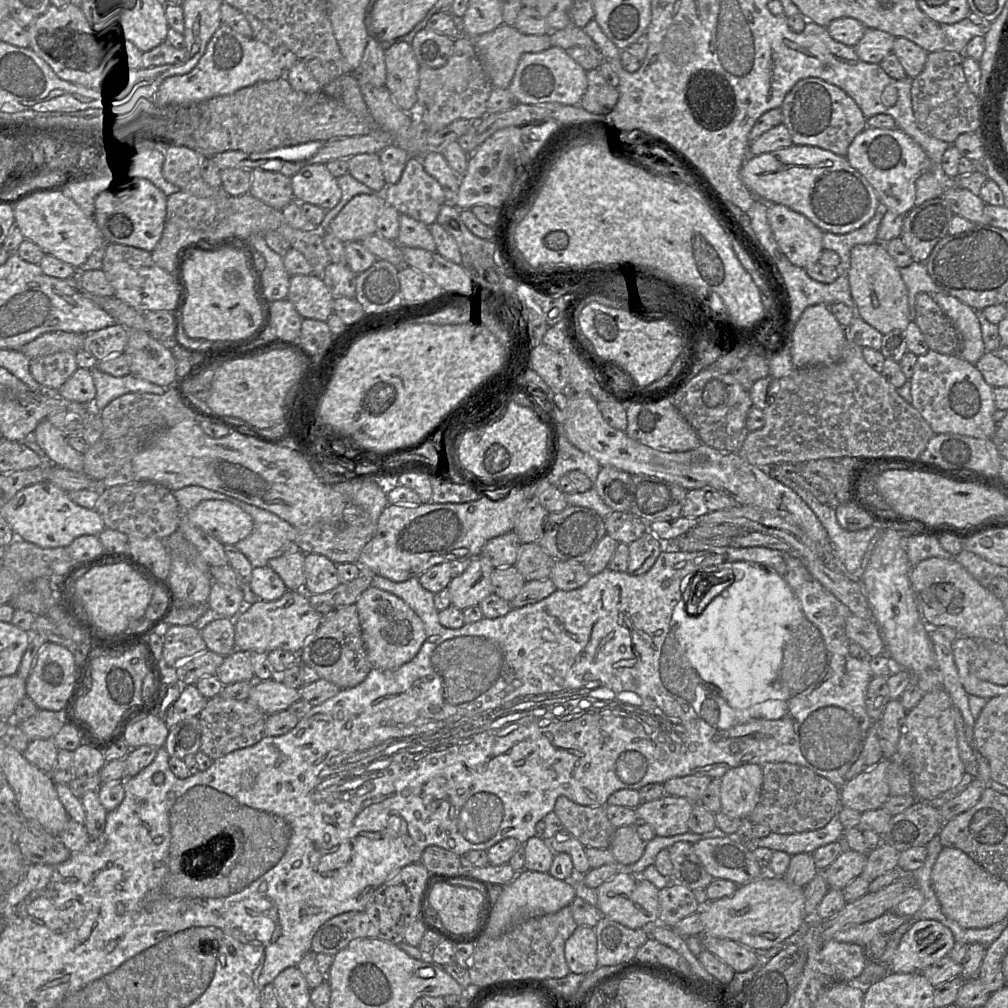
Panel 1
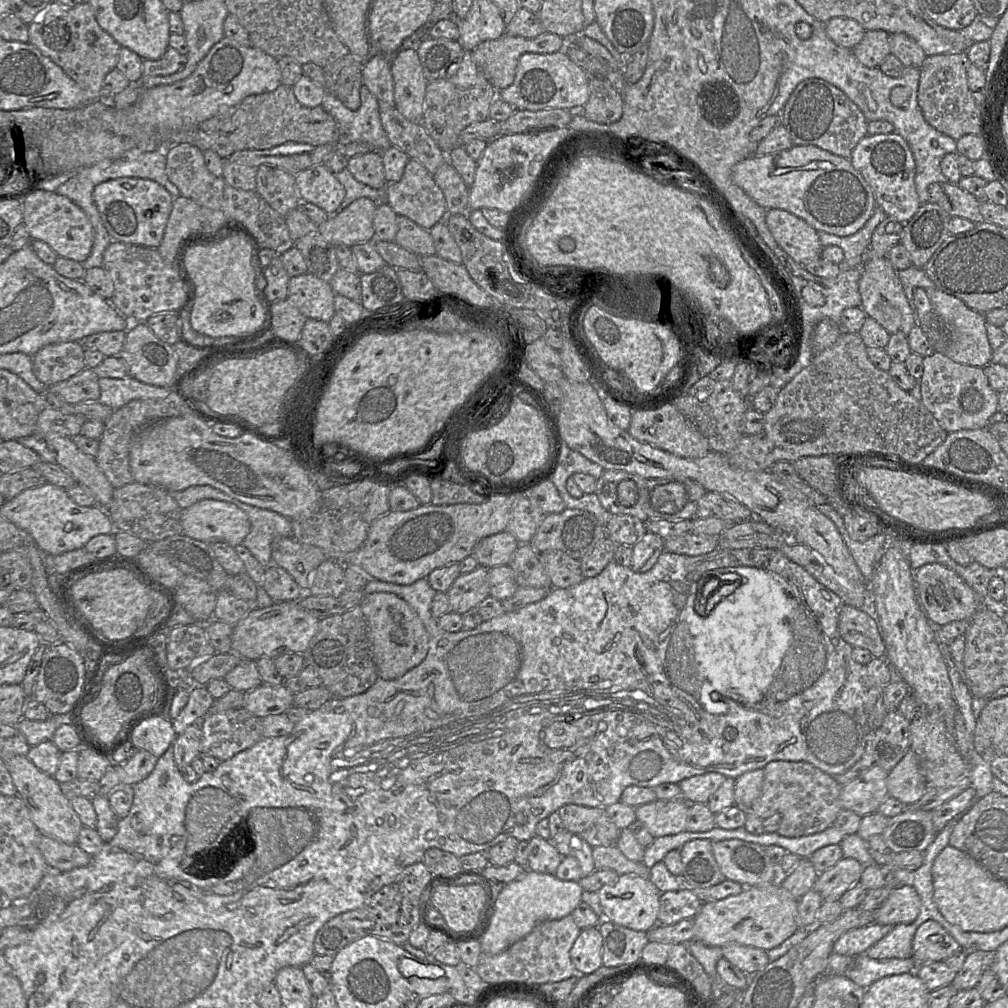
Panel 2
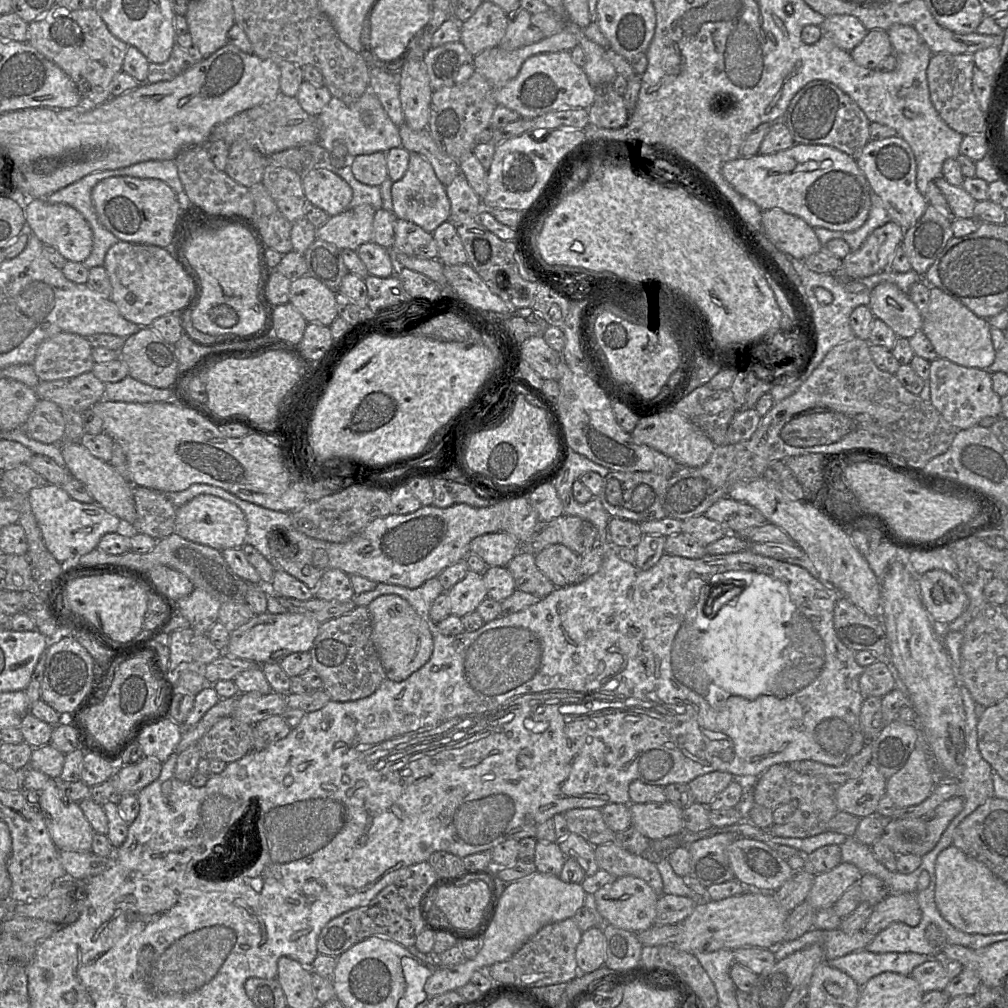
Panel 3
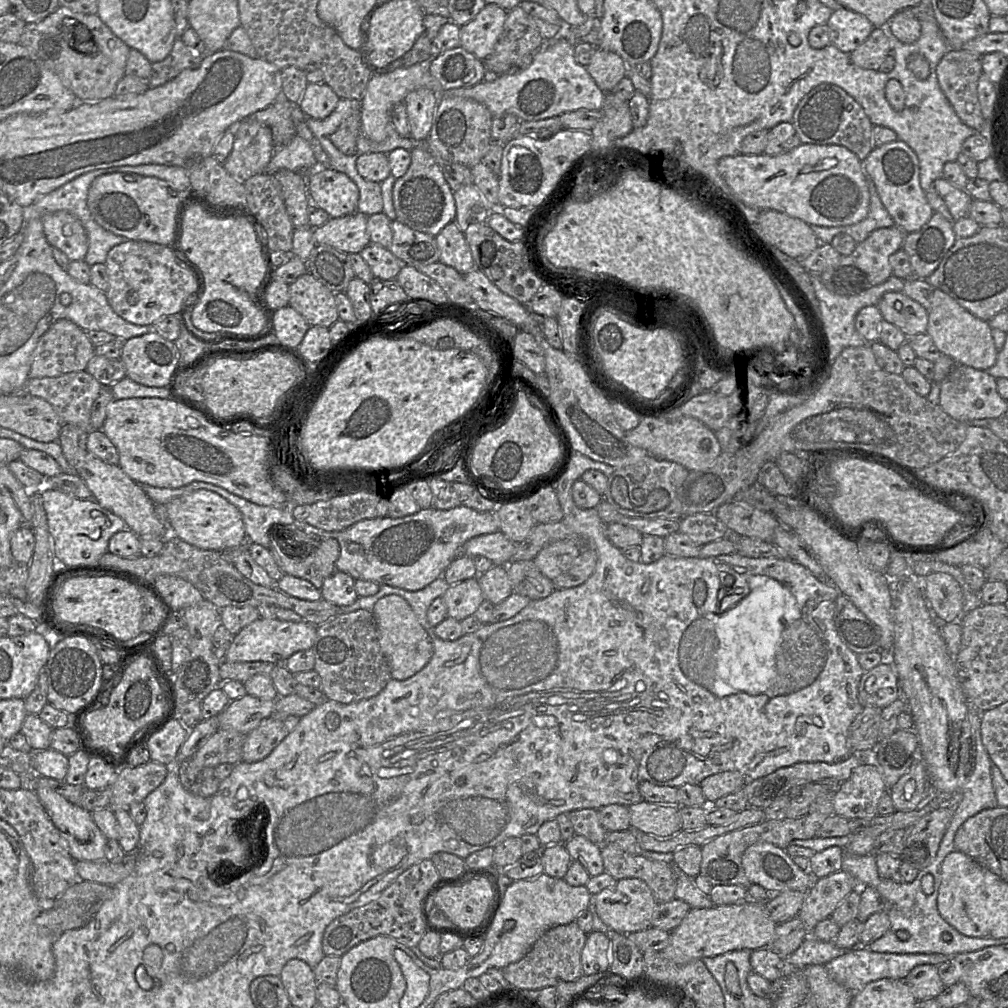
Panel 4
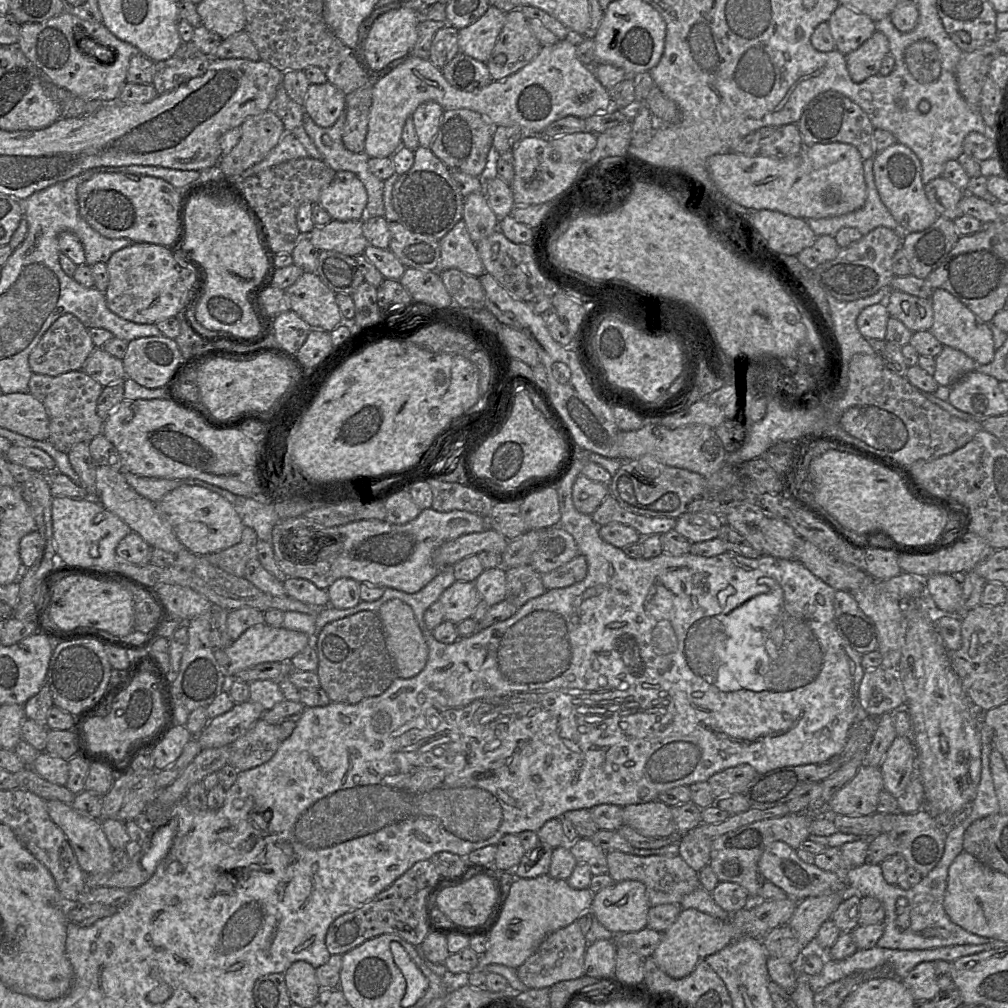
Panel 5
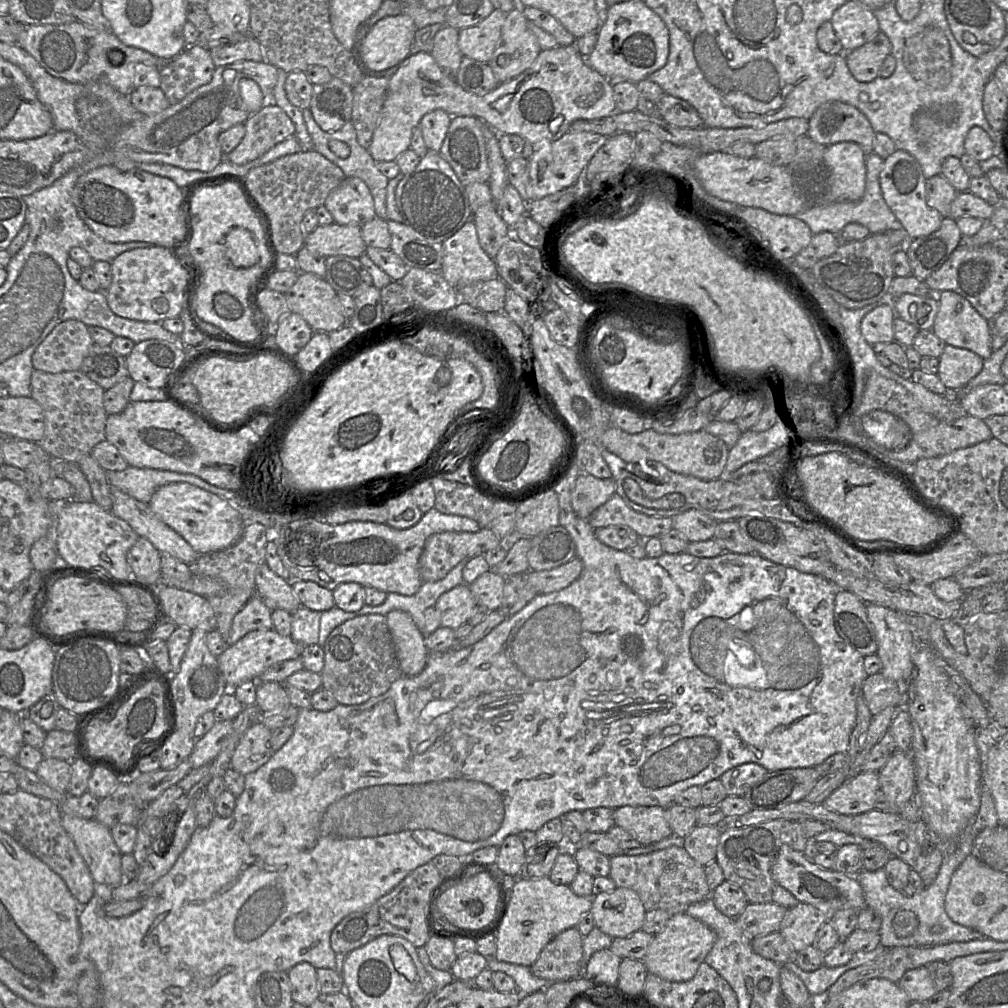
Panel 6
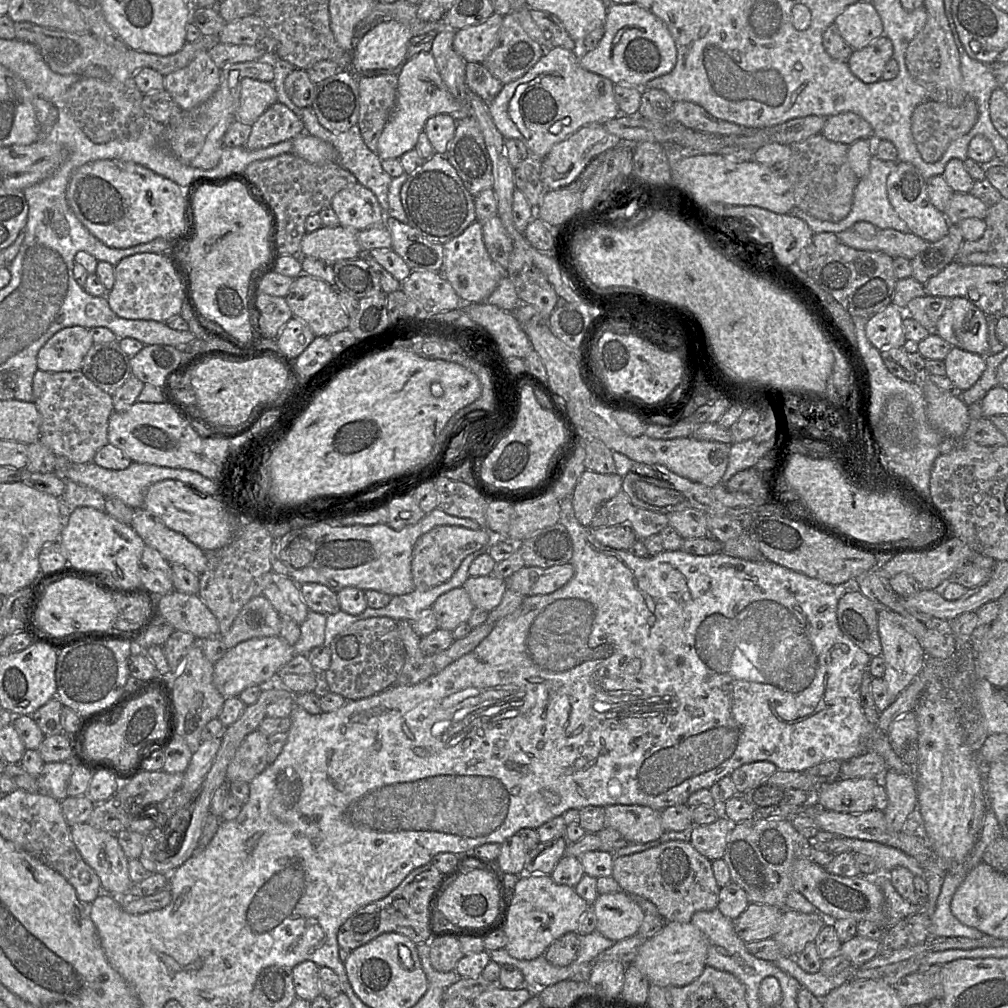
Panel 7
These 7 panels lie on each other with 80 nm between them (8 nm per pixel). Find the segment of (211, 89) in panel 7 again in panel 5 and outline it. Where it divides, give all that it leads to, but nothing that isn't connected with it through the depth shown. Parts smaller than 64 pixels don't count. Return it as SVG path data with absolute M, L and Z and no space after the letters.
M182 42L174 55L155 63L153 87L158 94L173 91L192 78L204 75L212 56L203 54L192 42Z

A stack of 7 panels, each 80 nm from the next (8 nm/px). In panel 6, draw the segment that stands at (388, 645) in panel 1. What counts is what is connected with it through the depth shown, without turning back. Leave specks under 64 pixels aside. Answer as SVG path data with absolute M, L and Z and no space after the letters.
M392 610L386 615L402 675L416 676L427 664L429 650L425 637L412 617L401 610Z

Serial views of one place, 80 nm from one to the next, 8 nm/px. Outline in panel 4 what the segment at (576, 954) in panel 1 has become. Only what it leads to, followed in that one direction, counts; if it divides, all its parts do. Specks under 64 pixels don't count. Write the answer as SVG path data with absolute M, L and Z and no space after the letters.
M591 931L581 952L583 975L604 972L611 965L611 939L608 933Z

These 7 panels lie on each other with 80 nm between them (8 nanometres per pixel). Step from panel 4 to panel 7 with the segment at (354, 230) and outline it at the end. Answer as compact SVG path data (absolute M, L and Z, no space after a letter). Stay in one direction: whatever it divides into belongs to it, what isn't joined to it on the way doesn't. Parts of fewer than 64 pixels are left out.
M341 225L305 233L298 257L312 257L333 265L339 260L358 258L361 247L357 240L357 231Z

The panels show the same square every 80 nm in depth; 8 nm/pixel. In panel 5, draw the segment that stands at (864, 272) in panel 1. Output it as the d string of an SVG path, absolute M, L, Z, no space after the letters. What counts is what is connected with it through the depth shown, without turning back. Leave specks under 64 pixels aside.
M892 291L885 303L890 318L899 320L913 333L930 331L933 323L933 308L930 299Z

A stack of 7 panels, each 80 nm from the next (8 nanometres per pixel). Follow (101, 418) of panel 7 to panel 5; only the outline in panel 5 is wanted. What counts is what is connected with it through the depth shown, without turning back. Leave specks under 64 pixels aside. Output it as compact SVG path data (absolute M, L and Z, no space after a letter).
M82 370L68 371L58 376L32 373L28 393L46 408L49 417L47 441L57 450L68 453L79 442L90 442L102 433L103 421L96 412L97 399L103 386Z

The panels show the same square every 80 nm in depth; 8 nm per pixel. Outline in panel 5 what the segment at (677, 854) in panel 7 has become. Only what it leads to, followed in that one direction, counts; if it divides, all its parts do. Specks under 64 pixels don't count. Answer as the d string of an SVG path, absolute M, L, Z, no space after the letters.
M620 851L607 852L608 872L615 882L636 880L642 882L647 889L647 897L651 906L661 904L680 904L682 898L700 887L699 873L692 869L679 855L668 857L662 855L638 856Z

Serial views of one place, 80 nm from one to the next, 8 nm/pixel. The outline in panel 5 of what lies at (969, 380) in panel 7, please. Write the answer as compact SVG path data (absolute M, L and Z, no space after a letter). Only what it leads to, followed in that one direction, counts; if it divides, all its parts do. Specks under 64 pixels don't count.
M944 346L935 357L933 377L939 385L951 387L961 377L974 371L977 365L979 364L963 352Z

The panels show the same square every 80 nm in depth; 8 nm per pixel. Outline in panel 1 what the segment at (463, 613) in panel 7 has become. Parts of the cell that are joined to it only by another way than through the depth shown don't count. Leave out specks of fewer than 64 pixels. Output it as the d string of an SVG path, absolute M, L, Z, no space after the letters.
M482 557L470 561L467 569L452 578L448 585L451 603L454 607L465 610L476 606L493 593L491 575L494 567Z

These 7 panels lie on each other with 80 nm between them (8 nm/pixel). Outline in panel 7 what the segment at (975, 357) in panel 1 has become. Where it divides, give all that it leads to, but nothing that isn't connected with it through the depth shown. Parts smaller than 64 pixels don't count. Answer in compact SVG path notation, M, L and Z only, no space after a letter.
M962 297L950 298L934 332L952 347L989 355L987 315Z

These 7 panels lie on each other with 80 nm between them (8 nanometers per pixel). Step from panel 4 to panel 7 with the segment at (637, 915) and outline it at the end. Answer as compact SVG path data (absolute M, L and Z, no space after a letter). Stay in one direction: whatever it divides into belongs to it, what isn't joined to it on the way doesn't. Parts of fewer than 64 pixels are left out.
M622 890L598 894L591 909L596 917L596 931L614 942L636 935L645 915L633 897Z

